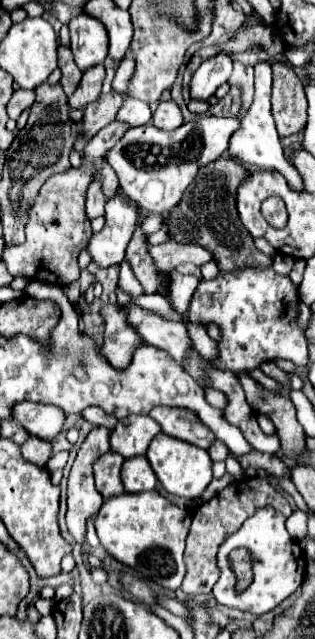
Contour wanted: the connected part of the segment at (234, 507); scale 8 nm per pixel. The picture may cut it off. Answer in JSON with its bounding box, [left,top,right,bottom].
[180,478,292,596]

